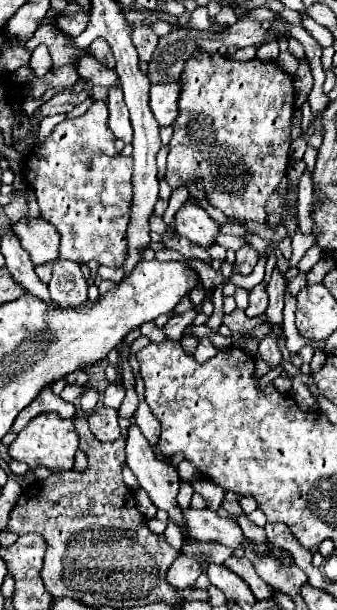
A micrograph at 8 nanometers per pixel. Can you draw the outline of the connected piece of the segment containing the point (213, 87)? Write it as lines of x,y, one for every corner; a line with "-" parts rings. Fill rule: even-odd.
197,49
195,55
191,55
189,61
185,61
181,79
179,79
179,117
173,123
173,139
169,143
169,155
167,155
167,173
165,179
167,183
175,189
179,185
185,185
187,181
195,181
197,177
203,179
205,183
205,191
209,197
209,203
217,209
221,209
227,217
239,217
239,219
251,219
251,221
265,221
265,201
267,197
277,189
277,185
281,183
285,171
287,171
287,163
289,163
289,121
293,115
293,103
295,103
295,91
293,91
293,77
289,77
275,61
259,61
259,59
251,59
251,61
231,61
221,53
207,53
203,49

